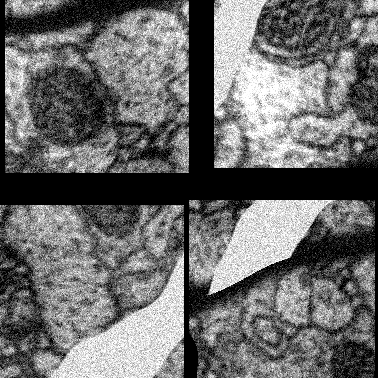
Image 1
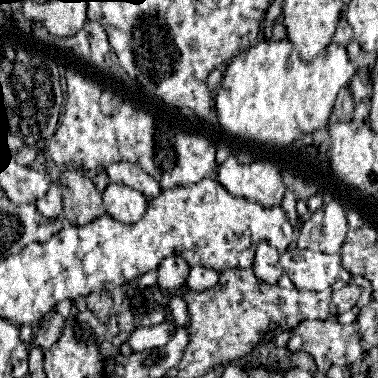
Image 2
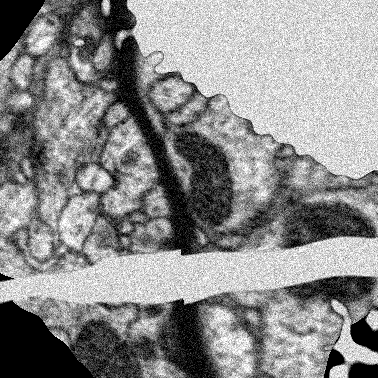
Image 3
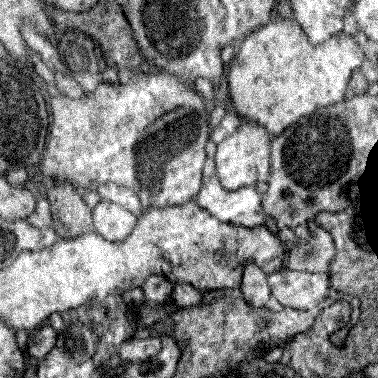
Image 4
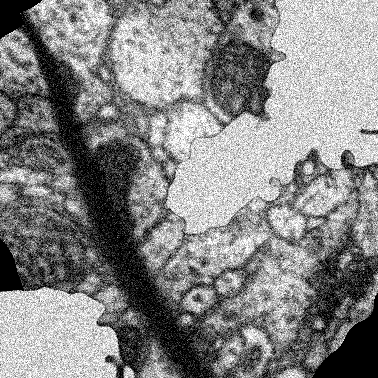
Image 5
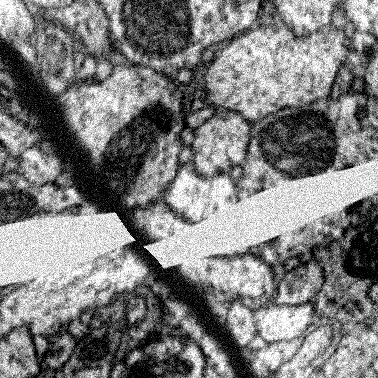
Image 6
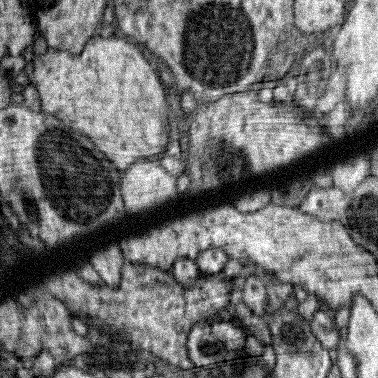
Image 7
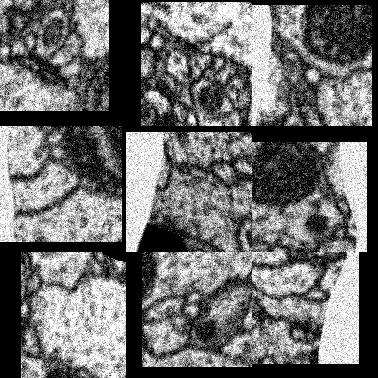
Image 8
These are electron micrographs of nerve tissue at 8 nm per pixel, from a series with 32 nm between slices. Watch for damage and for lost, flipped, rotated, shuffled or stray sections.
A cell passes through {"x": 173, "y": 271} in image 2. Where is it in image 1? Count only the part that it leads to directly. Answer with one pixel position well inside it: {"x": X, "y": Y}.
{"x": 48, "y": 364}

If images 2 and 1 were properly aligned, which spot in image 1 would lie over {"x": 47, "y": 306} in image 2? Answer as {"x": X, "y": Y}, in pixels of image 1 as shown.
{"x": 22, "y": 254}

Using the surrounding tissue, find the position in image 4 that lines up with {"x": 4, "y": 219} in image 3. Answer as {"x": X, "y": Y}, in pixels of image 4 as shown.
{"x": 327, "y": 357}

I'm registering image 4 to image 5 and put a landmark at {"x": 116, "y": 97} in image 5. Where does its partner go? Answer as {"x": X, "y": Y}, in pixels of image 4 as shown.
{"x": 218, "y": 79}

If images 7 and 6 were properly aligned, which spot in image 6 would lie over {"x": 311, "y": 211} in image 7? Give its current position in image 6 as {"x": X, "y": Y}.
{"x": 72, "y": 204}

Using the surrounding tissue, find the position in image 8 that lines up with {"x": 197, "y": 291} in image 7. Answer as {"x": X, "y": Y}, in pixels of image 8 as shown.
{"x": 239, "y": 189}

